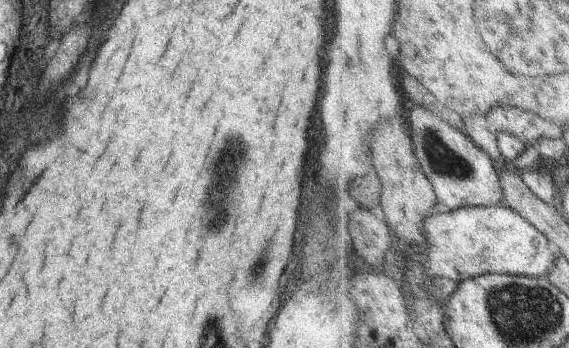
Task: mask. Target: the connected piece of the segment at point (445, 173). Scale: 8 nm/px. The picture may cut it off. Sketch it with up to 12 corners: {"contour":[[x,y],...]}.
{"contour":[[422,106],[408,118],[435,213],[504,201],[495,162]]}

